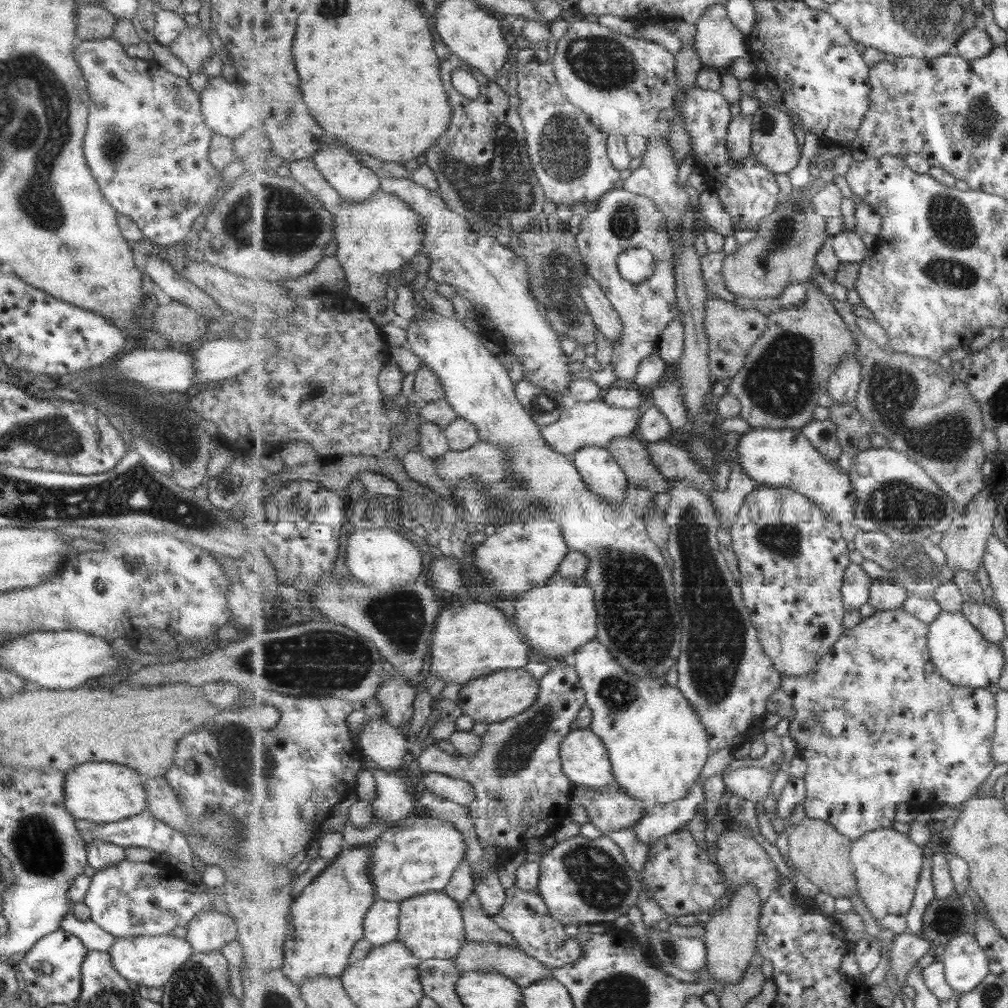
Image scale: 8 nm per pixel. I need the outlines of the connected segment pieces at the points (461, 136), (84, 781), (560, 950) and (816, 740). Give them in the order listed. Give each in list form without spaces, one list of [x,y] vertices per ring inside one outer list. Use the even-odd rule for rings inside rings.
[[[455,53],[443,59],[441,68],[443,68],[443,82],[447,93],[451,96],[451,107],[454,108],[455,114],[451,117],[449,132],[443,134],[439,141],[426,150],[426,164],[437,178],[437,190],[446,199],[447,206],[469,218],[472,230],[481,235],[499,238],[503,243],[510,242],[512,236],[527,232],[530,220],[543,214],[543,204],[546,202],[546,191],[534,172],[534,166],[530,160],[526,128],[523,126],[518,110],[511,108],[509,94],[497,82],[467,65]],[[463,67],[469,69],[480,82],[479,98],[475,100],[467,99],[452,83],[452,72]]]
[[[86,762],[64,775],[62,803],[77,820],[101,824],[115,822],[146,810],[144,783],[134,770],[110,762]]]
[[[516,884],[506,888],[506,904],[502,912],[492,919],[507,932],[510,932],[518,942],[518,948],[525,954],[540,960],[551,969],[581,960],[583,956],[582,943],[577,937],[565,934],[565,925],[550,914],[545,898],[537,891],[521,890]]]
[[[885,610],[863,619],[853,628],[846,628],[843,637],[825,654],[807,676],[782,675],[782,688],[794,700],[795,717],[790,721],[789,732],[798,744],[799,757],[807,764],[804,775],[806,780],[807,798],[804,800],[804,812],[807,817],[818,818],[831,823],[841,834],[847,835],[853,842],[871,831],[891,828],[895,822],[895,812],[899,804],[917,800],[937,800],[952,807],[959,807],[963,802],[977,794],[977,788],[987,780],[997,764],[994,759],[993,744],[998,722],[998,701],[996,694],[987,688],[971,688],[959,686],[949,682],[936,670],[935,663],[931,661],[931,648],[929,644],[930,624],[915,617],[912,613],[897,610]]]

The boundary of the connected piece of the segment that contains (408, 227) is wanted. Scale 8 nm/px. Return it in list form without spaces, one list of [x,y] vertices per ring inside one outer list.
[[[382,188],[365,202],[349,203],[334,214],[335,238],[332,254],[345,274],[350,296],[362,307],[385,296],[391,277],[404,270],[427,240],[422,215],[409,202]]]

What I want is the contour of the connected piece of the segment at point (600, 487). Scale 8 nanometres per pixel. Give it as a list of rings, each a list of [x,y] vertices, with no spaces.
[[[586,446],[573,454],[571,459],[592,491],[614,505],[624,505],[622,502],[626,501],[629,478],[608,449]]]

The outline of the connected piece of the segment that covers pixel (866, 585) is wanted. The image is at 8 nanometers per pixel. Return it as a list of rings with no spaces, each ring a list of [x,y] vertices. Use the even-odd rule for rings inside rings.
[[[851,563],[846,568],[846,581],[842,590],[847,611],[858,610],[870,601],[873,582],[875,580],[867,576],[867,572],[861,568],[860,564]]]

